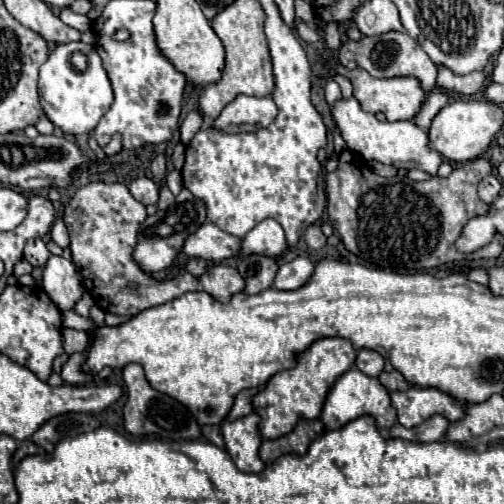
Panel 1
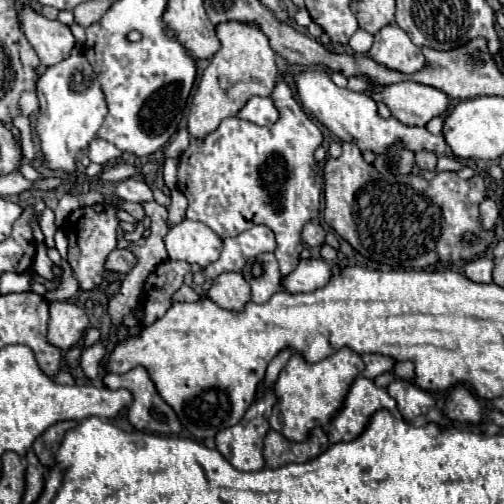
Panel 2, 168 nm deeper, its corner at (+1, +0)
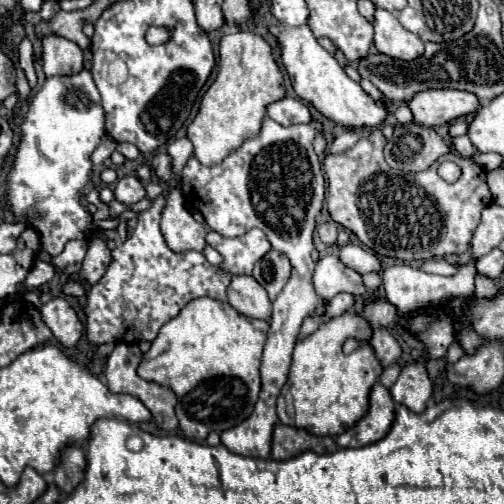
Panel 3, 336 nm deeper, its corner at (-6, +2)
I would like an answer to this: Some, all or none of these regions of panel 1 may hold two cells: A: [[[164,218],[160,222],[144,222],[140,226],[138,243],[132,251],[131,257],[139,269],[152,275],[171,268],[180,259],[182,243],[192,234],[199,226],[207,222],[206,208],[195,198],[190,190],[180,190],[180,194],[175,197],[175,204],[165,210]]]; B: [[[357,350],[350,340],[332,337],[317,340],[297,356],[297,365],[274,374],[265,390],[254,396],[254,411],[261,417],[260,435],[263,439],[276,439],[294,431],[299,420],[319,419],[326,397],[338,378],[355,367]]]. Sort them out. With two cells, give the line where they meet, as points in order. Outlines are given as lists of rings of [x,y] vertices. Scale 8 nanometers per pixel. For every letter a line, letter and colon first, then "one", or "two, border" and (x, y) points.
A: one
B: one

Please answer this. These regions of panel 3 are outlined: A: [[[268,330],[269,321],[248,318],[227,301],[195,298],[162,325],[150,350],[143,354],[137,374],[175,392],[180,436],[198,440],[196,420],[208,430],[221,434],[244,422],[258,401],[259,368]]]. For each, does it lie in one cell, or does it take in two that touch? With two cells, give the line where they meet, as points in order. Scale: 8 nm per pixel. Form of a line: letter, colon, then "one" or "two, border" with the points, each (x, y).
A: one

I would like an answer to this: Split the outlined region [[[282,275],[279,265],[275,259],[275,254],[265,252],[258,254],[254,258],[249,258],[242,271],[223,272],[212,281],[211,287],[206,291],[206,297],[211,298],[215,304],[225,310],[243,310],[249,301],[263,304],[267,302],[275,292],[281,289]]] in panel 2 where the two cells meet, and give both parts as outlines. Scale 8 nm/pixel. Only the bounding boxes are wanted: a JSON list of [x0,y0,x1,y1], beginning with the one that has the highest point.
[[240,252,282,304],[205,272,251,310]]

